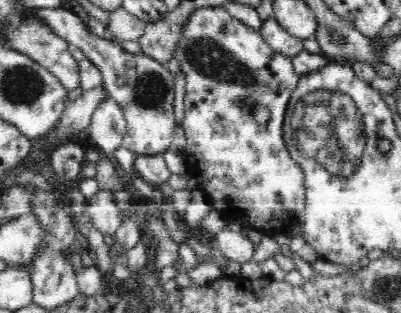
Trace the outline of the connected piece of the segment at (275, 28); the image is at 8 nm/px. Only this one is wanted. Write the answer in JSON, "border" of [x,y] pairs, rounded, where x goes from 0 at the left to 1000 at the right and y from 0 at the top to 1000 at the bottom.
{"border":[[[666,54],[653,67],[643,105],[678,157],[713,182],[728,185],[758,160],[756,125],[723,112],[683,58]]]}

